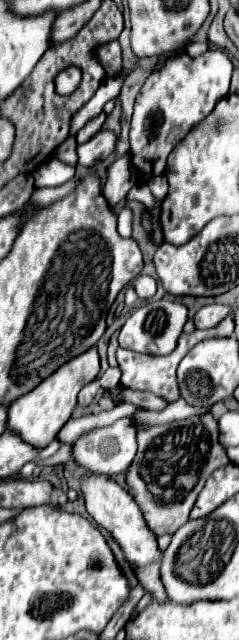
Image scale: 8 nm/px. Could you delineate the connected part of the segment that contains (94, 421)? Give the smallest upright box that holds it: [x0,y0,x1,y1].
[58,404,138,444]

